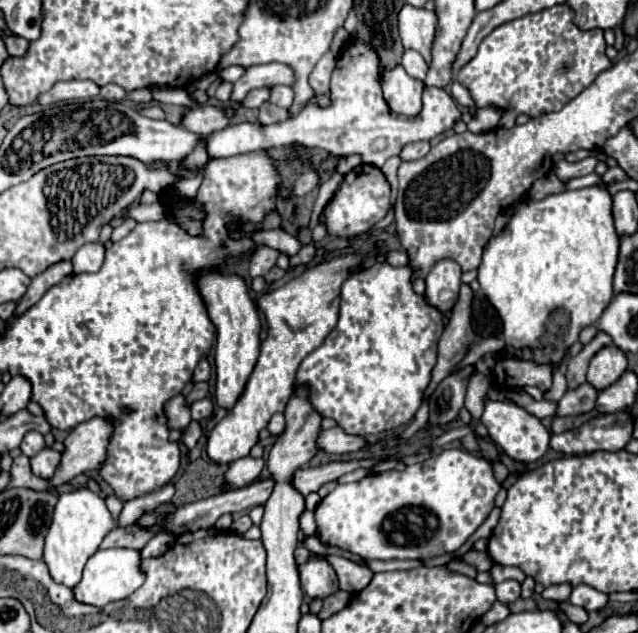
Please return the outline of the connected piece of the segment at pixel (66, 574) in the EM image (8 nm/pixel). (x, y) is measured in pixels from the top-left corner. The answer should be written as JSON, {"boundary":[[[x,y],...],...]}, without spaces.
{"boundary":[[[71,487],[61,491],[57,505],[53,509],[51,527],[45,537],[45,553],[43,553],[43,561],[47,563],[51,577],[57,583],[75,587],[81,579],[81,571],[87,559],[99,549],[99,543],[113,527],[115,521],[109,509],[105,507],[105,501],[97,493],[93,493],[87,487]]]}

